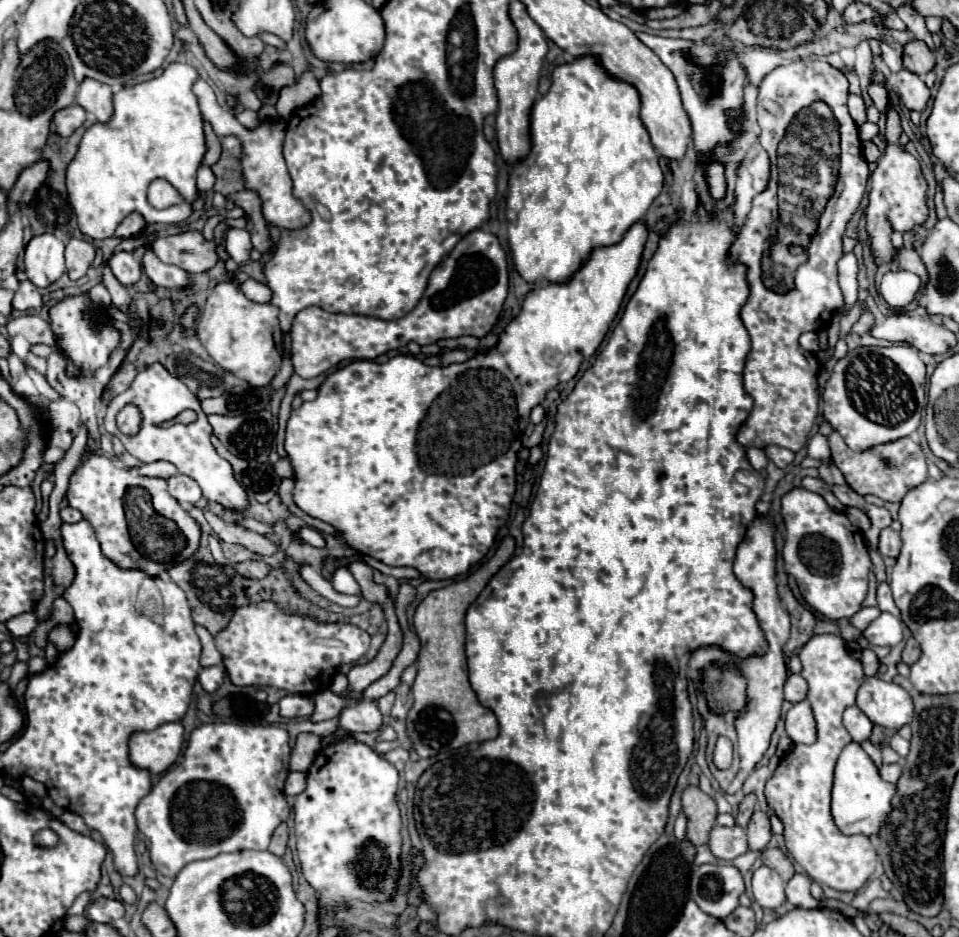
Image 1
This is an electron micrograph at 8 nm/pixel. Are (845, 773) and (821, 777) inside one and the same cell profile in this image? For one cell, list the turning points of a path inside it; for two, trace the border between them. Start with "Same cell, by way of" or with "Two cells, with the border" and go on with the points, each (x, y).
Two cells, with the border (853, 741), (842, 750), (836, 762), (831, 791), (831, 813), (834, 824), (840, 829), (842, 834), (846, 836), (861, 834), (870, 838)

